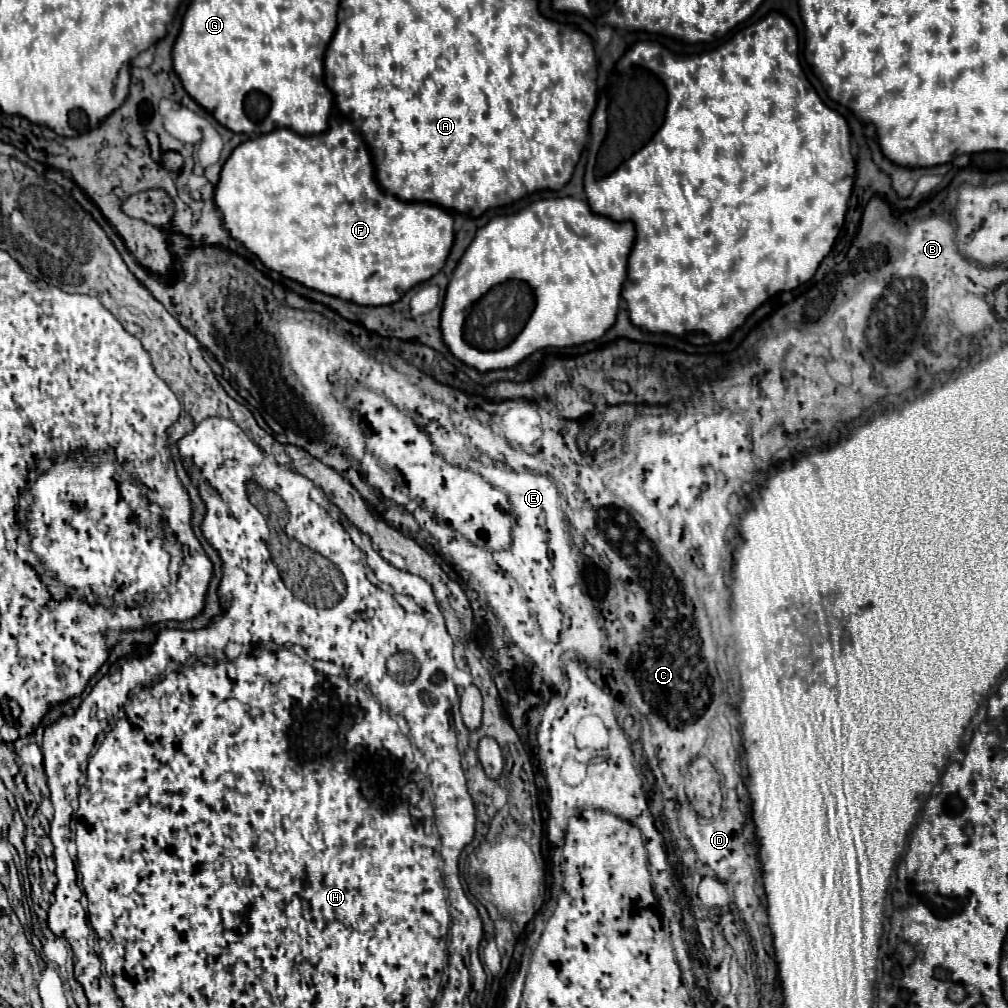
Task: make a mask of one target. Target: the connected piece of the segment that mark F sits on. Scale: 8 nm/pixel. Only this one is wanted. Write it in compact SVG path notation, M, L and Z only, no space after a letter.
M333 120L325 132L315 134L315 136L299 136L299 134L293 134L293 130L275 128L269 134L261 134L257 138L251 138L251 140L239 144L221 168L219 182L213 192L213 200L221 212L223 228L229 232L229 236L233 240L237 240L239 244L243 244L251 254L255 254L263 262L265 268L275 270L281 276L295 280L305 288L311 288L311 290L317 290L317 292L323 292L329 296L337 296L341 300L349 300L349 302L355 302L361 306L383 306L383 304L397 302L409 288L429 280L433 274L437 274L443 268L443 264L449 256L451 244L453 244L453 216L447 210L441 210L439 206L423 204L423 202L401 202L399 198L383 192L377 186L369 150L365 146L365 142L361 142L361 136L345 120Z

